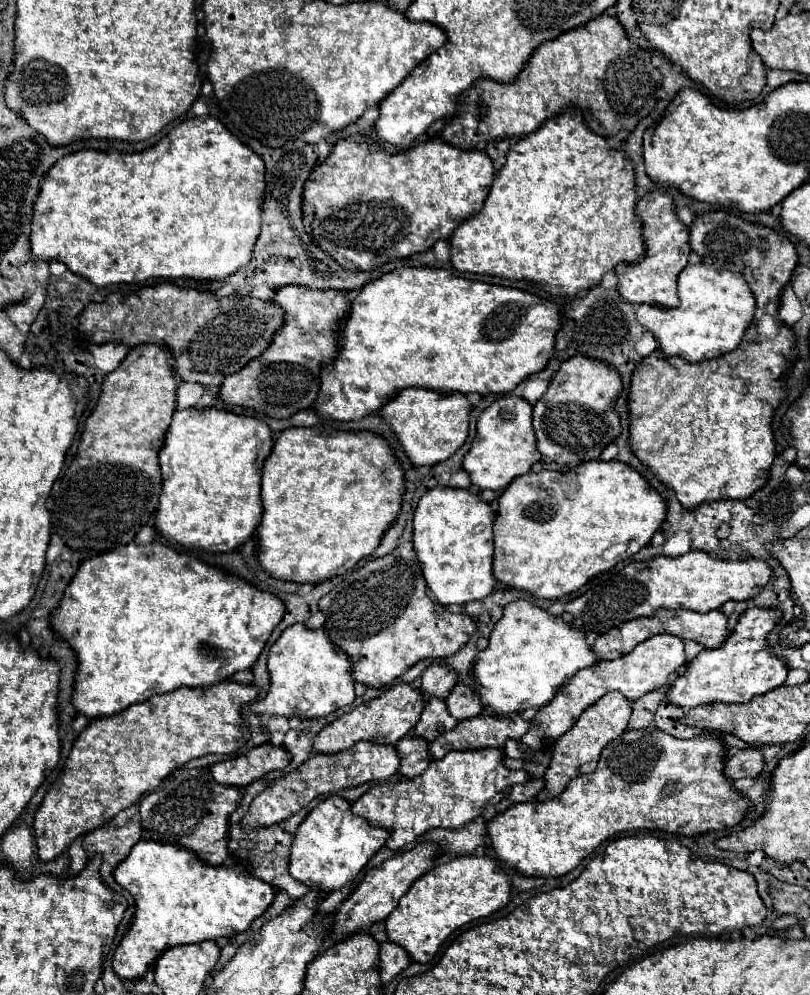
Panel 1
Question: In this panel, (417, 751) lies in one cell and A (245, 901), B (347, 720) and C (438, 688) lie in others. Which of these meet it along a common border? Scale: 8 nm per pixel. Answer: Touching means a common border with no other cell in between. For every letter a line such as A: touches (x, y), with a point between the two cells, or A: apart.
A: apart
B: touches (401, 738)
C: apart

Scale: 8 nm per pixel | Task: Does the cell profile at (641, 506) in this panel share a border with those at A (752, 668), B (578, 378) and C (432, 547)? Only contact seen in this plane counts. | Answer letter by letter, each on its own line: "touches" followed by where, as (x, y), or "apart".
A: apart
B: touches (581, 462)
C: touches (492, 551)

